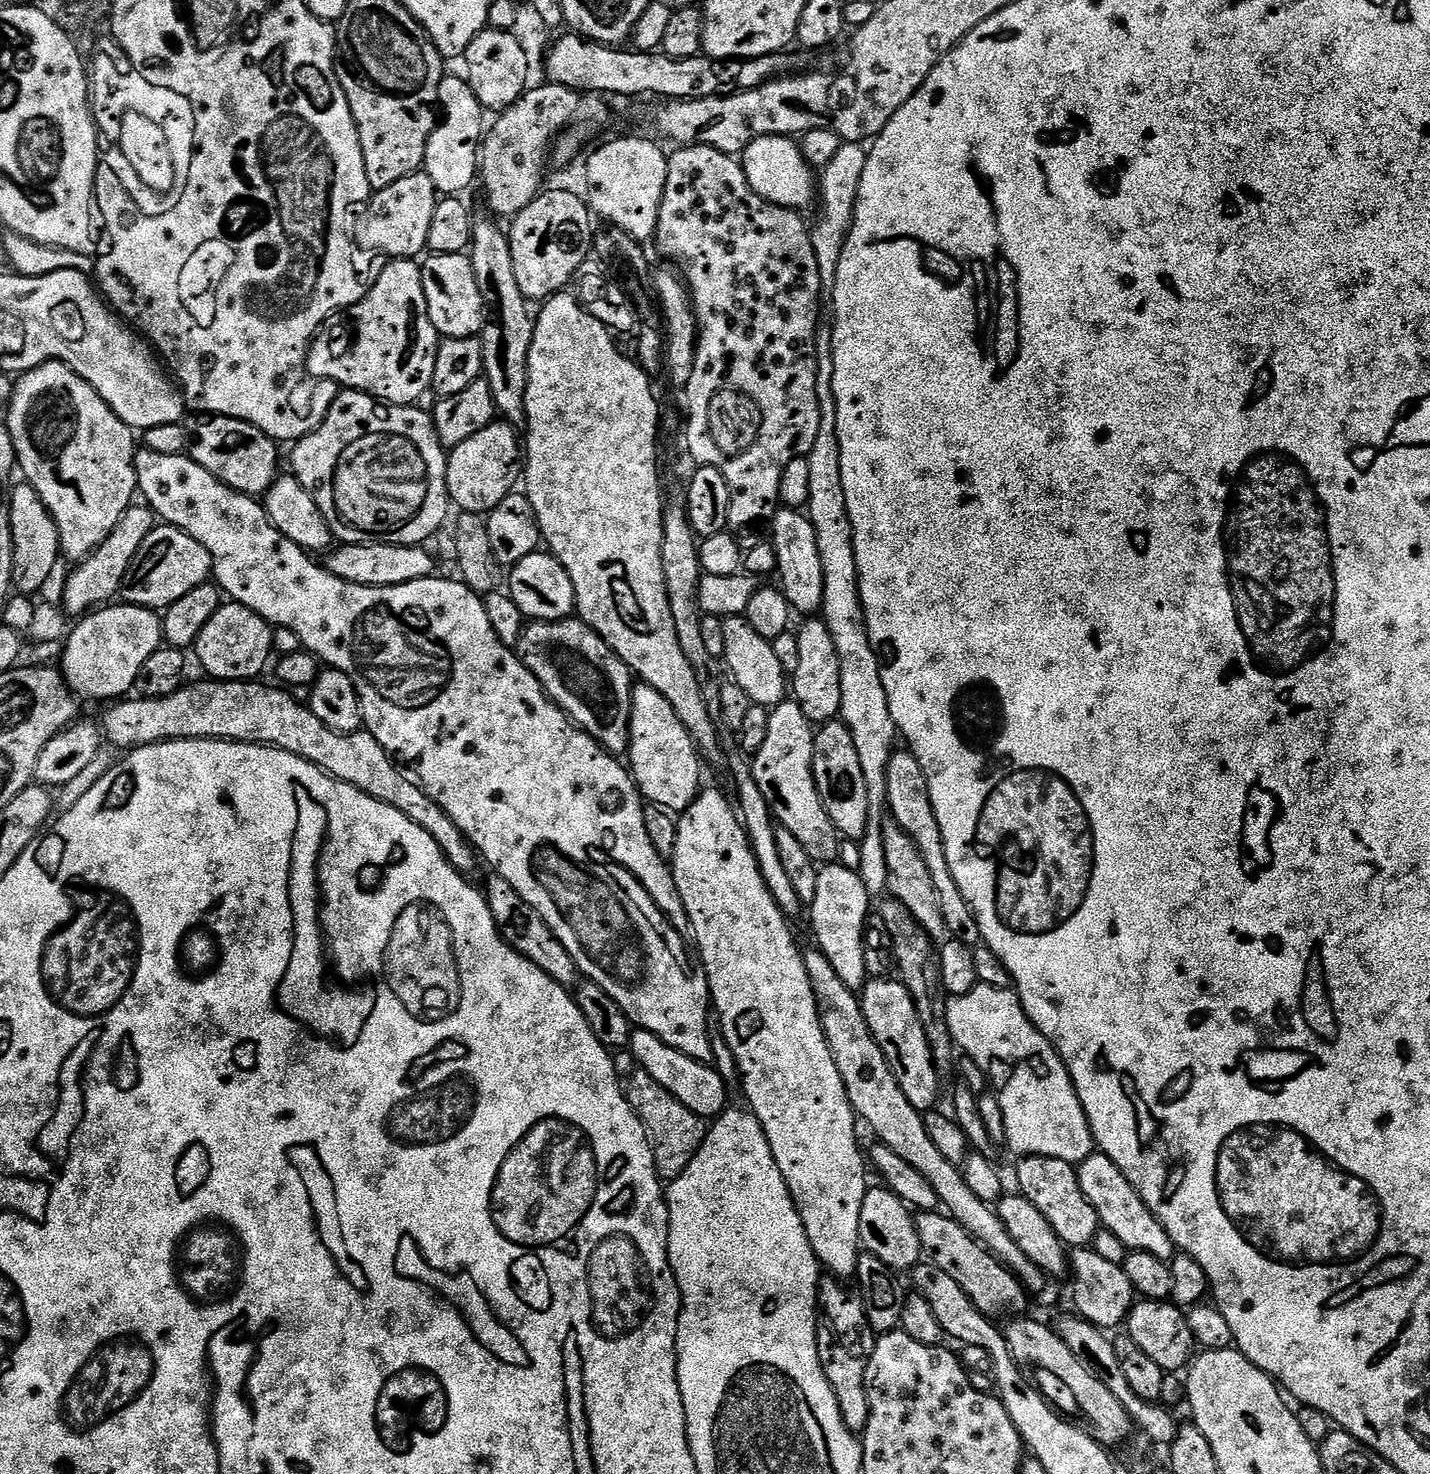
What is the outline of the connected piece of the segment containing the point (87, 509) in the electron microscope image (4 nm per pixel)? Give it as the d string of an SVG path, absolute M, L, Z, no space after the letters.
M59 362L23 373L6 408L19 471L54 518L62 555L71 562L87 559L134 504L138 440L133 429L76 371Z

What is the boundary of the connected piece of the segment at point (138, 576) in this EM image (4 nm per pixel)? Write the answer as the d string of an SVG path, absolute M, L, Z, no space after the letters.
M161 523L153 528L138 547L138 552L134 554L133 561L126 570L125 580L121 584L118 596L125 604L166 610L174 602L178 602L182 594L190 594L190 590L209 583L211 576L212 559L206 546L190 538L190 534L186 534L181 528Z

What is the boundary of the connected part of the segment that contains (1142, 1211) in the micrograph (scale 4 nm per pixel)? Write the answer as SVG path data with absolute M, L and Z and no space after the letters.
M1103 1154L1087 1156L1076 1168L1076 1173L1082 1186L1082 1194L1086 1194L1090 1206L1094 1206L1101 1225L1112 1232L1114 1238L1118 1238L1118 1242L1124 1244L1125 1249L1154 1254L1154 1258L1167 1261L1171 1261L1172 1257L1177 1255L1178 1249L1168 1231L1160 1225L1157 1216L1144 1205L1134 1186L1124 1177L1122 1170L1114 1166L1111 1158Z

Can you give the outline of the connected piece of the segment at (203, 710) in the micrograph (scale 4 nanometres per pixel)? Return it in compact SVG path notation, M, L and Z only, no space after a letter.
M204 678L201 684L185 683L184 687L166 698L154 698L153 700L124 698L109 707L113 708L104 716L102 732L107 743L109 740L110 743L124 748L123 750L144 748L148 744L161 744L164 740L234 740L237 744L262 744L280 748L283 752L289 752L300 756L303 760L308 760L316 768L322 769L329 776L333 776L334 779L340 780L344 784L354 786L362 794L366 794L386 806L394 806L394 810L406 814L406 818L410 818L410 822L422 826L422 830L426 830L426 834L430 834L434 838L434 842L438 842L448 863L453 864L457 872L469 874L468 872L475 870L476 860L478 864L476 849L468 843L468 839L458 830L458 826L454 826L451 818L424 793L424 789L420 787L419 783L412 778L407 780L396 769L397 761L381 746L378 738L374 738L366 730L358 732L330 730L330 726L326 726L326 722L322 722L322 718L318 718L318 714L314 714L307 703L299 704L292 697L295 695L291 691L280 686L271 688L268 684L260 683L264 682Z

